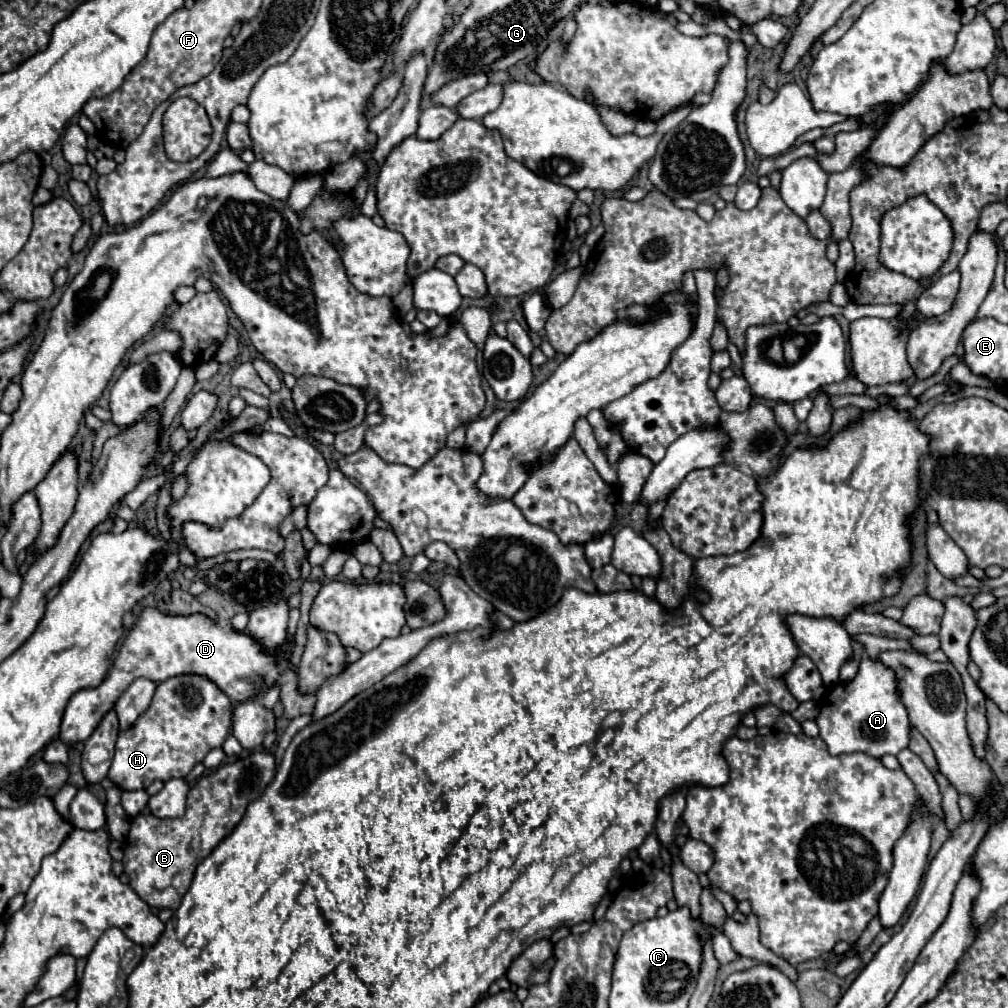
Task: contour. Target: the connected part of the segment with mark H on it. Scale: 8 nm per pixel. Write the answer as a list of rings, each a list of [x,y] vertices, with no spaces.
[[[179,674],[161,682],[153,700],[131,728],[119,730],[107,778],[121,790],[145,790],[153,780],[167,782],[187,776],[209,750],[221,748],[231,726],[231,700],[209,678]]]

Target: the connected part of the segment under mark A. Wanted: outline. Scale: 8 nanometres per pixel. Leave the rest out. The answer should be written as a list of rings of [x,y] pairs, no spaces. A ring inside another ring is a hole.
[[[871,658],[861,660],[853,680],[837,684],[829,690],[825,700],[819,704],[819,716],[815,722],[819,726],[821,740],[827,744],[833,756],[863,752],[873,758],[881,758],[885,754],[897,754],[909,744],[911,722],[899,700],[897,676],[893,670]]]

